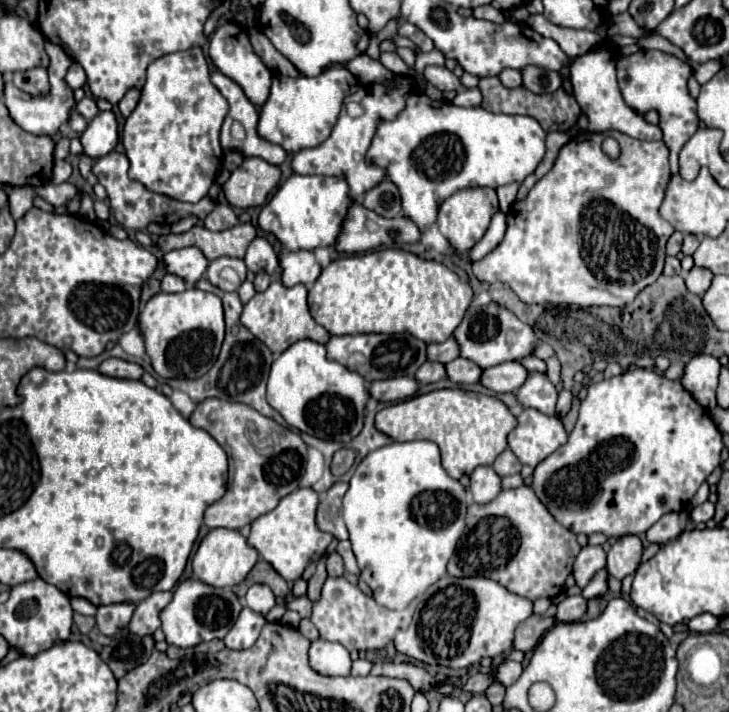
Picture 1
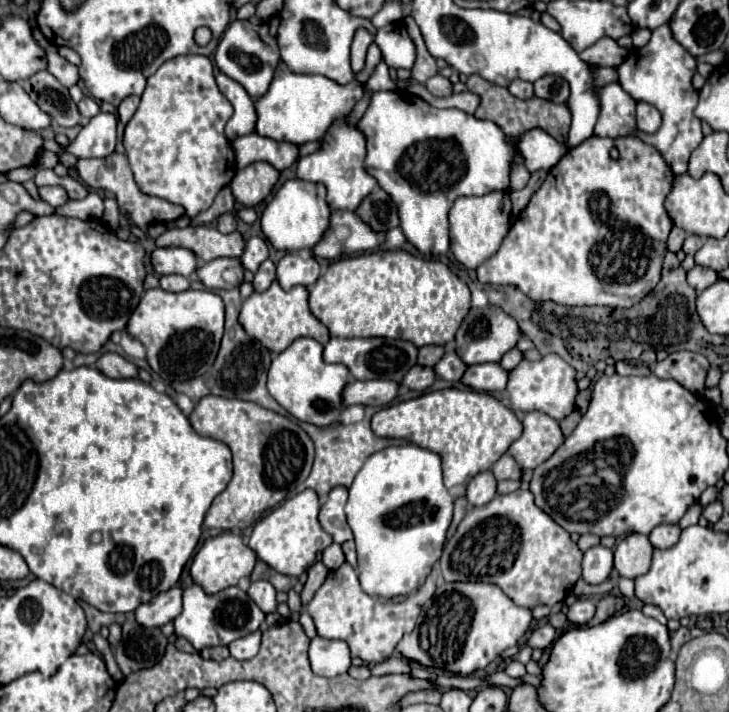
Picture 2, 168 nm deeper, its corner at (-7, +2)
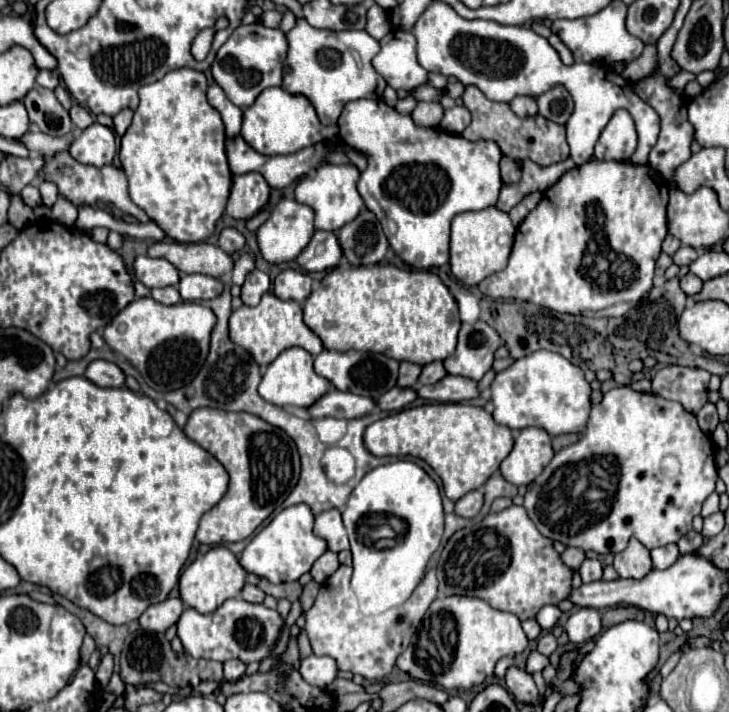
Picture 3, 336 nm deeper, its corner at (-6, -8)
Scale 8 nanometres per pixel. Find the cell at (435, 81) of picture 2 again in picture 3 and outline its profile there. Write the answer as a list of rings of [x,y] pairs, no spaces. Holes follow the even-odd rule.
[[[418,102],[418,106],[412,112],[412,118],[420,126],[436,128],[442,120],[442,114],[444,114],[444,108],[440,102]]]

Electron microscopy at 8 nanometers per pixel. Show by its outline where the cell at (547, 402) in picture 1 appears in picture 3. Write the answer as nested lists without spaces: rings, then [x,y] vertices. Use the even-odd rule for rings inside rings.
[[[538,350],[496,374],[492,402],[494,420],[512,430],[540,426],[550,436],[582,432],[590,414],[590,384],[584,380],[584,372],[560,354]]]

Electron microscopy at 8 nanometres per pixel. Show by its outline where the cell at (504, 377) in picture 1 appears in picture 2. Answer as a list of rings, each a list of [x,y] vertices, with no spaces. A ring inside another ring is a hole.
[[[475,364],[467,366],[461,376],[461,384],[479,392],[501,392],[507,386],[507,372],[499,364]]]

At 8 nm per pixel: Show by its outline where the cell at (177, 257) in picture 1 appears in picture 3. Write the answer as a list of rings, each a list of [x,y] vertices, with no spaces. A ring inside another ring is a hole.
[[[138,256],[134,262],[136,278],[148,288],[164,288],[178,286],[180,272],[168,260],[156,260],[150,256]]]

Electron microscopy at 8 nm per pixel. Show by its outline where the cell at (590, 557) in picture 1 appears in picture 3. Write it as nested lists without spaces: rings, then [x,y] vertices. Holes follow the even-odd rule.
[[[584,560],[578,568],[578,574],[582,576],[582,582],[596,582],[602,580],[602,564],[600,560]]]

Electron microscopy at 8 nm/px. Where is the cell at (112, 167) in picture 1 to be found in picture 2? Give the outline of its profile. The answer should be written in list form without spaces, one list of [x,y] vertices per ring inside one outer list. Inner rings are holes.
[[[109,154],[105,158],[79,158],[77,164],[75,164],[75,170],[79,174],[79,180],[89,186],[89,188],[95,188],[95,190],[109,190],[117,196],[117,204],[119,204],[119,210],[123,214],[129,214],[131,220],[143,228],[143,226],[151,226],[151,224],[157,224],[157,222],[173,222],[177,220],[179,216],[183,216],[183,208],[177,206],[177,204],[171,204],[167,200],[161,200],[161,198],[155,198],[155,196],[147,196],[143,194],[135,180],[133,180],[133,172],[129,168],[129,162],[127,162],[127,156],[125,154]]]

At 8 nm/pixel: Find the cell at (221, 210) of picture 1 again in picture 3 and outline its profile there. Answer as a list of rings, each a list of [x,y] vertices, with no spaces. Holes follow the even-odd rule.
[[[224,228],[218,238],[218,246],[228,254],[234,254],[236,250],[240,250],[244,246],[244,242],[246,242],[244,236],[234,228]]]

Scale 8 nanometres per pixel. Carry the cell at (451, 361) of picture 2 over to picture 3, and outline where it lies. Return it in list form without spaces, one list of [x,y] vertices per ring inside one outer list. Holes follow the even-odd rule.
[[[436,360],[436,362],[430,362],[430,364],[426,364],[426,366],[422,368],[420,384],[436,384],[436,382],[440,382],[444,376],[446,376],[444,362]]]

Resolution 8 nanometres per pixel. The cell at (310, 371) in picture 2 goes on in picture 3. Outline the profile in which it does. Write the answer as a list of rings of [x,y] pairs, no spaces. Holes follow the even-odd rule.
[[[288,348],[284,350],[264,372],[262,382],[260,382],[260,396],[274,404],[274,406],[300,406],[300,408],[310,408],[314,402],[318,402],[326,392],[330,390],[330,382],[326,378],[318,376],[314,372],[314,358],[310,352],[302,348]]]

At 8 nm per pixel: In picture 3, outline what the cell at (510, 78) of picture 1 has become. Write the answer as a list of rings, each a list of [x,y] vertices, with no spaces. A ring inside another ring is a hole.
[[[518,96],[510,102],[510,108],[514,110],[514,114],[518,114],[520,118],[524,116],[536,116],[538,114],[538,106],[536,100],[530,96]]]

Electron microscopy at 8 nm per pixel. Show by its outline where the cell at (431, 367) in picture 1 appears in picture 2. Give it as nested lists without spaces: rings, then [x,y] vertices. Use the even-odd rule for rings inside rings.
[[[415,366],[415,368],[411,368],[411,370],[403,376],[401,386],[407,386],[407,388],[411,388],[411,390],[423,392],[423,390],[427,390],[427,388],[433,384],[433,380],[435,380],[433,368]]]

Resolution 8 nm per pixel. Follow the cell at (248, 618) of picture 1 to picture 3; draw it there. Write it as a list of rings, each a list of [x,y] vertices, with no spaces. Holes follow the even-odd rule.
[[[228,660],[224,662],[224,678],[226,680],[238,680],[246,672],[246,664],[238,660]]]

